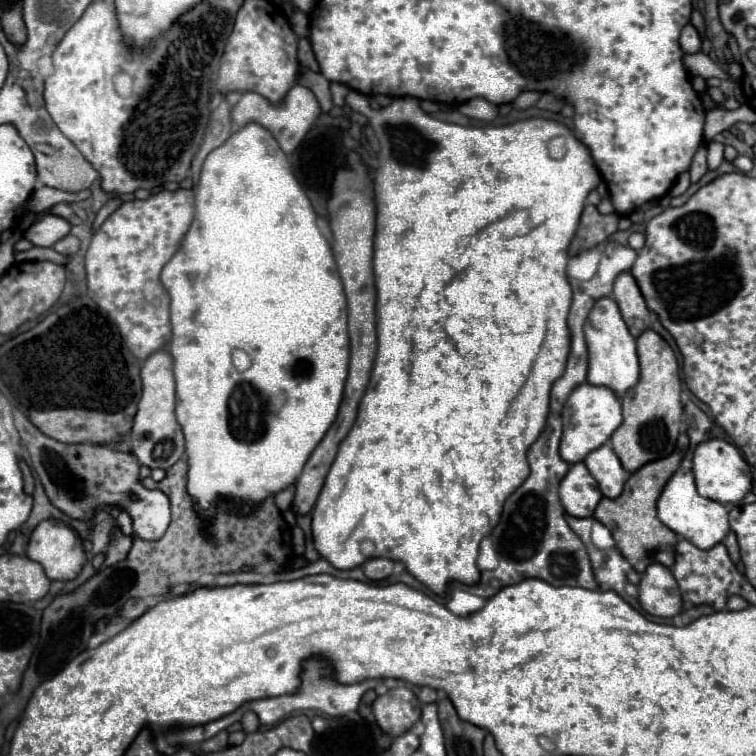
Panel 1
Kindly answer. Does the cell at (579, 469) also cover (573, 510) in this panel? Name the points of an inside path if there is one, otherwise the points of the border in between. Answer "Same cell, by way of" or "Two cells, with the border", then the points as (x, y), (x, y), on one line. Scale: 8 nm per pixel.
Same cell, by way of (566, 488)

